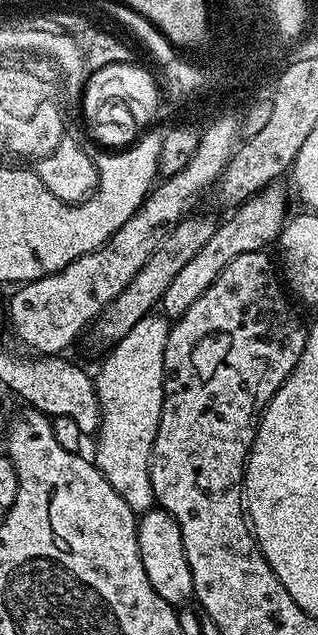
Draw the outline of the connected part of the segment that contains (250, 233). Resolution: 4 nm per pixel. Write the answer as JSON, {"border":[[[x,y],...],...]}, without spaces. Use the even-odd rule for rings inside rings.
{"border":[[[278,183],[268,184],[238,205],[232,211],[235,213],[224,224],[222,221],[216,227],[213,238],[209,238],[209,242],[205,242],[205,246],[201,246],[201,250],[197,250],[197,254],[193,254],[189,263],[176,274],[173,282],[169,282],[161,301],[162,315],[168,318],[183,316],[185,310],[189,310],[189,306],[193,306],[193,302],[197,302],[197,298],[201,298],[201,294],[205,294],[205,290],[209,290],[209,286],[217,282],[217,278],[225,270],[225,266],[233,262],[233,258],[250,252],[262,252],[268,247],[266,244],[274,245],[278,241],[283,233],[283,226],[289,219],[287,192],[279,187]]]}

